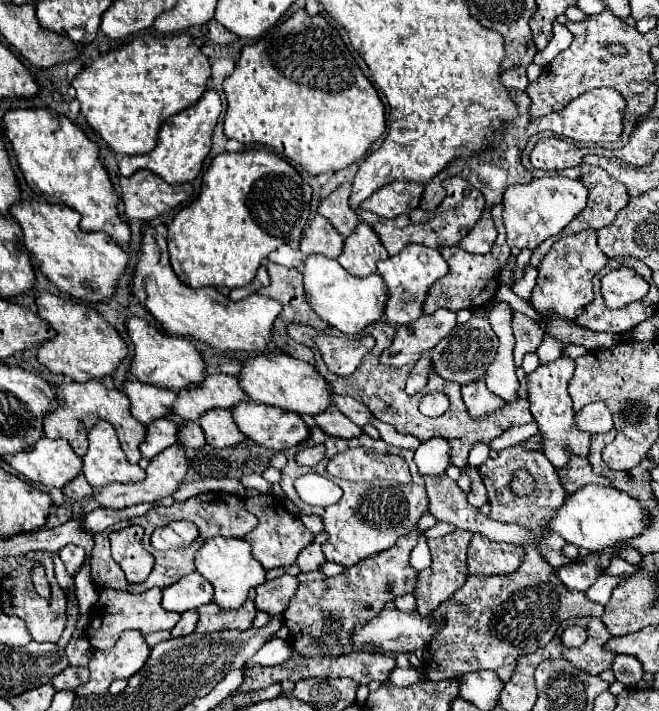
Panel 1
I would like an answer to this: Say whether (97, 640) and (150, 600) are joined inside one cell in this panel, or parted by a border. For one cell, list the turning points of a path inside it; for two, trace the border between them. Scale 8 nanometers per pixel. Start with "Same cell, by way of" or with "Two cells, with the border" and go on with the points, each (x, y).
Same cell, by way of (146, 613)

